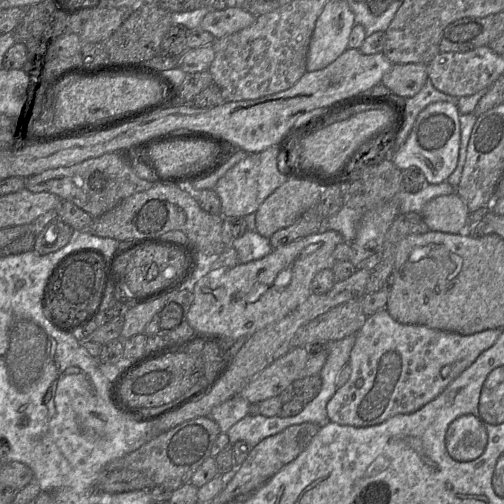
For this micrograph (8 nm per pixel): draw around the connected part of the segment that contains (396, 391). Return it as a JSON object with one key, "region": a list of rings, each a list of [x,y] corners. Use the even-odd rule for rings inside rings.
{"region":[[[386,309],[367,317],[355,334],[348,365],[351,374],[327,403],[329,421],[355,427],[373,426],[399,414],[418,411],[439,396],[481,353],[492,347],[503,329],[461,335],[407,325],[392,319]]]}

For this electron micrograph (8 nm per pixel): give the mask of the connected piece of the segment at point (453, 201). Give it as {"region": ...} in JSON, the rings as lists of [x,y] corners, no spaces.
{"region":[[[452,193],[431,199],[420,214],[427,231],[458,234],[466,231],[468,212],[462,199]]]}

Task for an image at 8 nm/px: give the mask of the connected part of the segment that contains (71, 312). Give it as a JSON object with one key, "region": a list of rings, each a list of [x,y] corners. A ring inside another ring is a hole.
{"region":[[[81,250],[71,254],[49,277],[44,289],[43,310],[58,328],[79,331],[78,327],[100,311],[107,287],[108,259],[95,250]]]}

